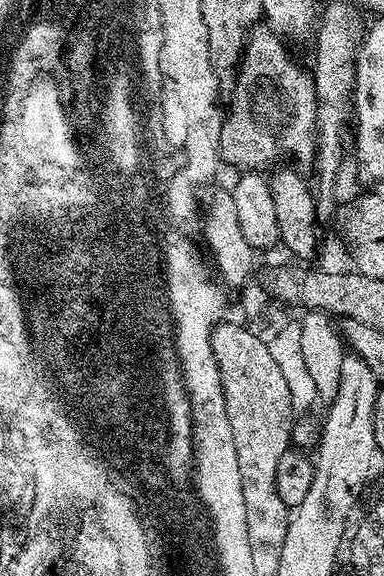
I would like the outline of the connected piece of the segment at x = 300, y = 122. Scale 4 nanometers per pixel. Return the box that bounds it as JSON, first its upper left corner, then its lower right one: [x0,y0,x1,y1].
[221,24,317,172]

